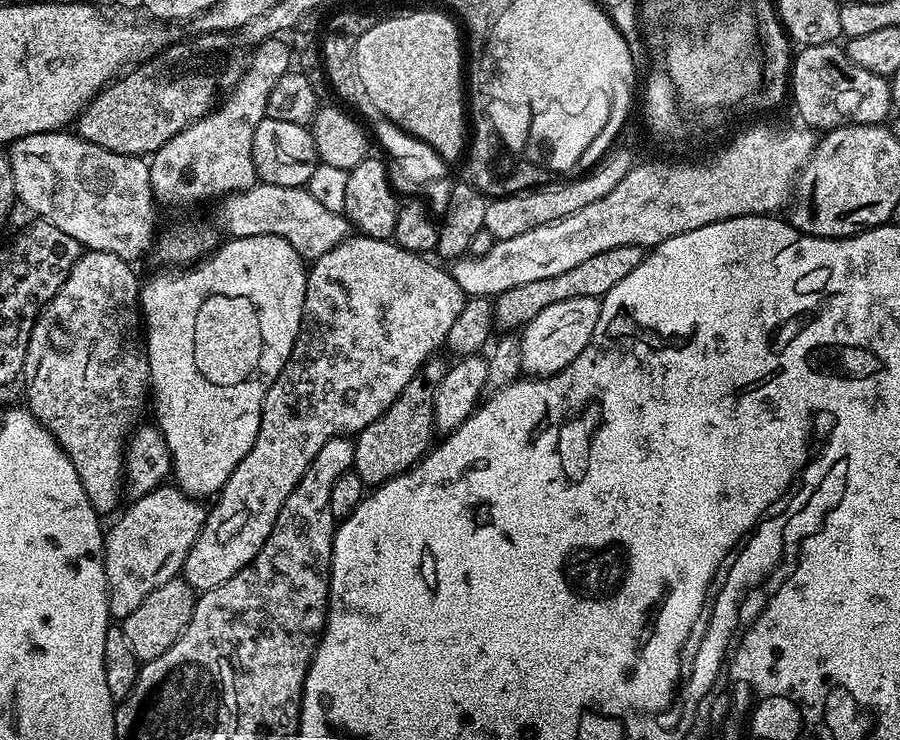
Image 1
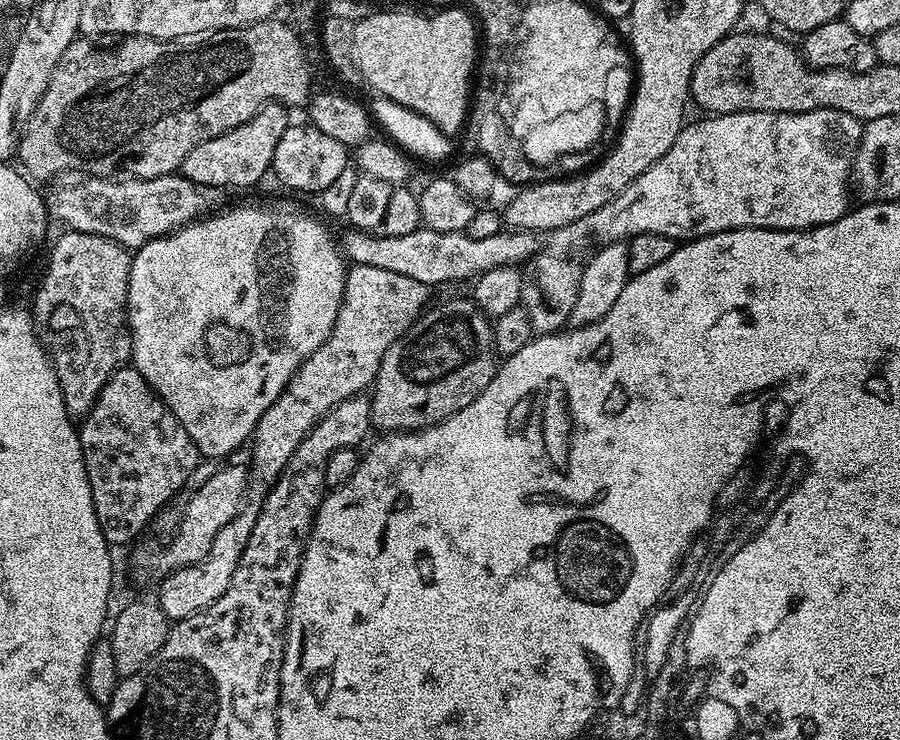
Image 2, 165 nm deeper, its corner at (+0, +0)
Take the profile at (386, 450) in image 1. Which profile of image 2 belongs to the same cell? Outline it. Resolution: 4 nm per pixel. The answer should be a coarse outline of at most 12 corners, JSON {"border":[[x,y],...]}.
{"border":[[429,307],[388,347],[373,429],[419,432],[494,378],[493,321]]}

